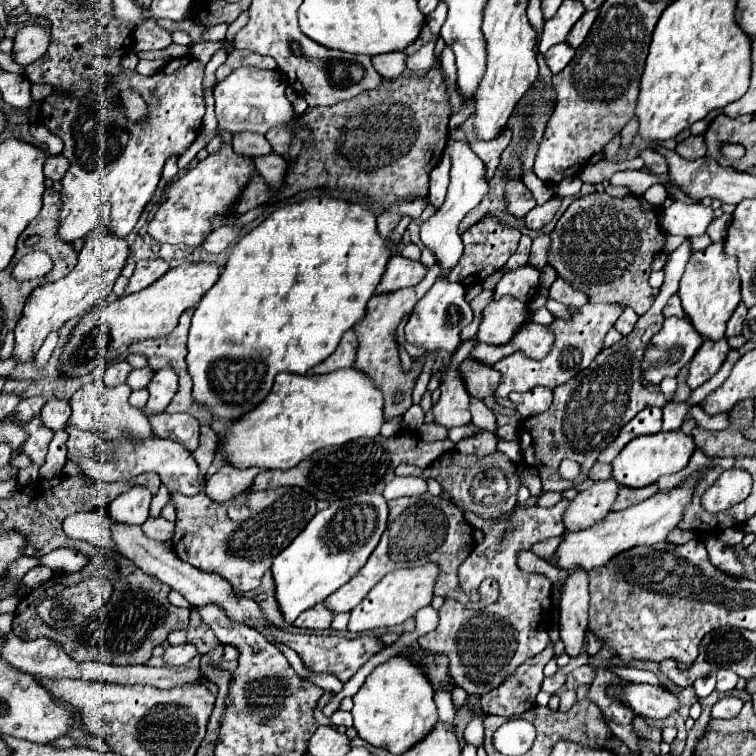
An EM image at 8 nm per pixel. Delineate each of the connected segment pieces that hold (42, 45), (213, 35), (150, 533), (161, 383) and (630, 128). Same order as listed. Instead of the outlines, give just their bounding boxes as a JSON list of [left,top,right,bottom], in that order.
[[13,21,51,65],[203,23,229,41],[141,517,173,541],[143,367,177,417],[620,117,639,148]]

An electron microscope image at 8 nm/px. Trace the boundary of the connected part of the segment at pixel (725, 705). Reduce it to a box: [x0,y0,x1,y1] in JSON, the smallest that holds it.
[711,695,743,719]

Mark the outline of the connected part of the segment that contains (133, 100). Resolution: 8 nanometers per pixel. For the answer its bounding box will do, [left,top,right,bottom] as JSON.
[123,93,145,121]

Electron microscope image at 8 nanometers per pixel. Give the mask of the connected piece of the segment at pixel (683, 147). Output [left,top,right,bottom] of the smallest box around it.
[675,135,707,161]

